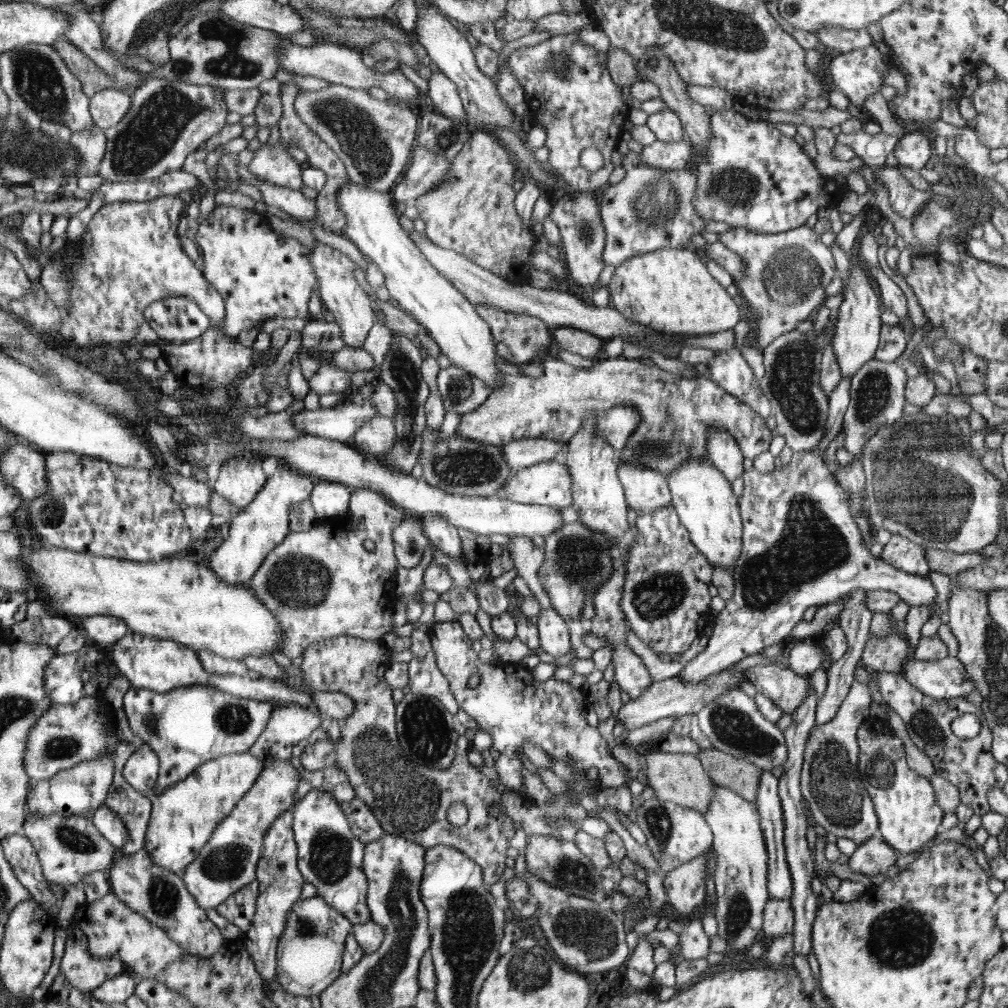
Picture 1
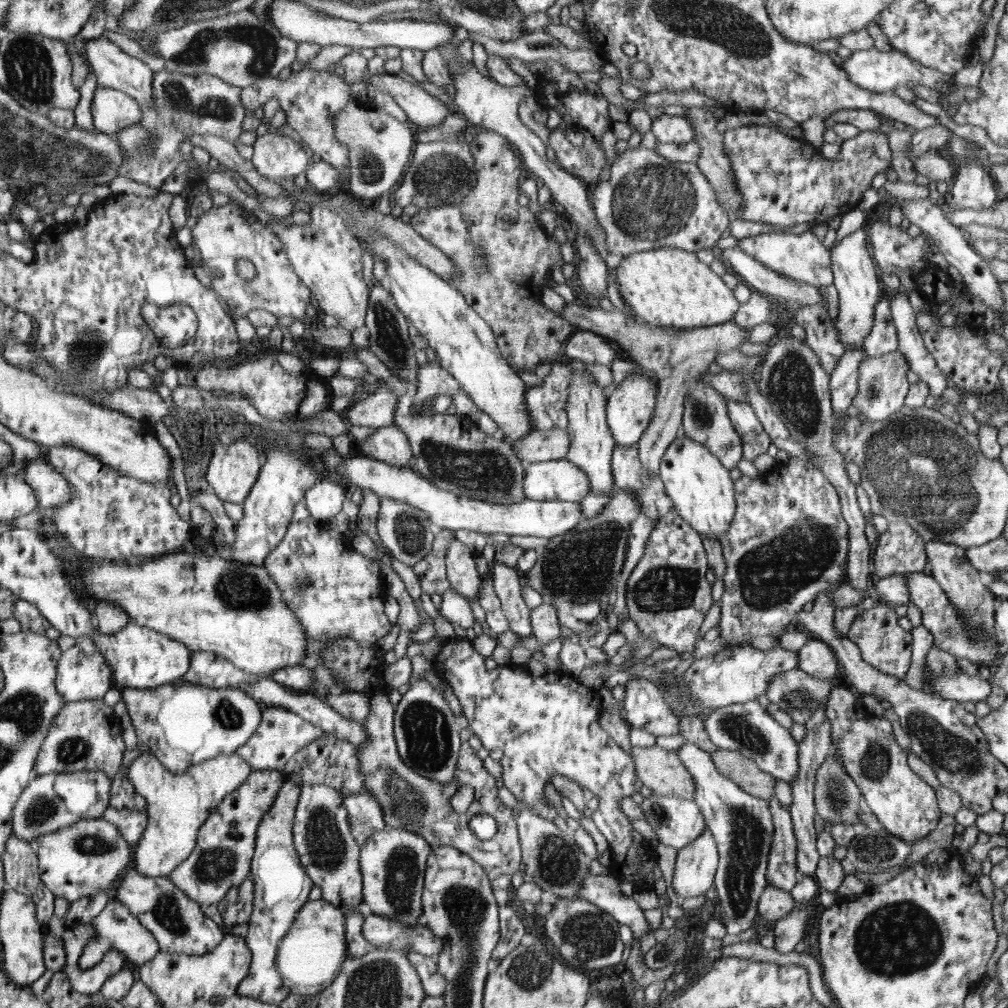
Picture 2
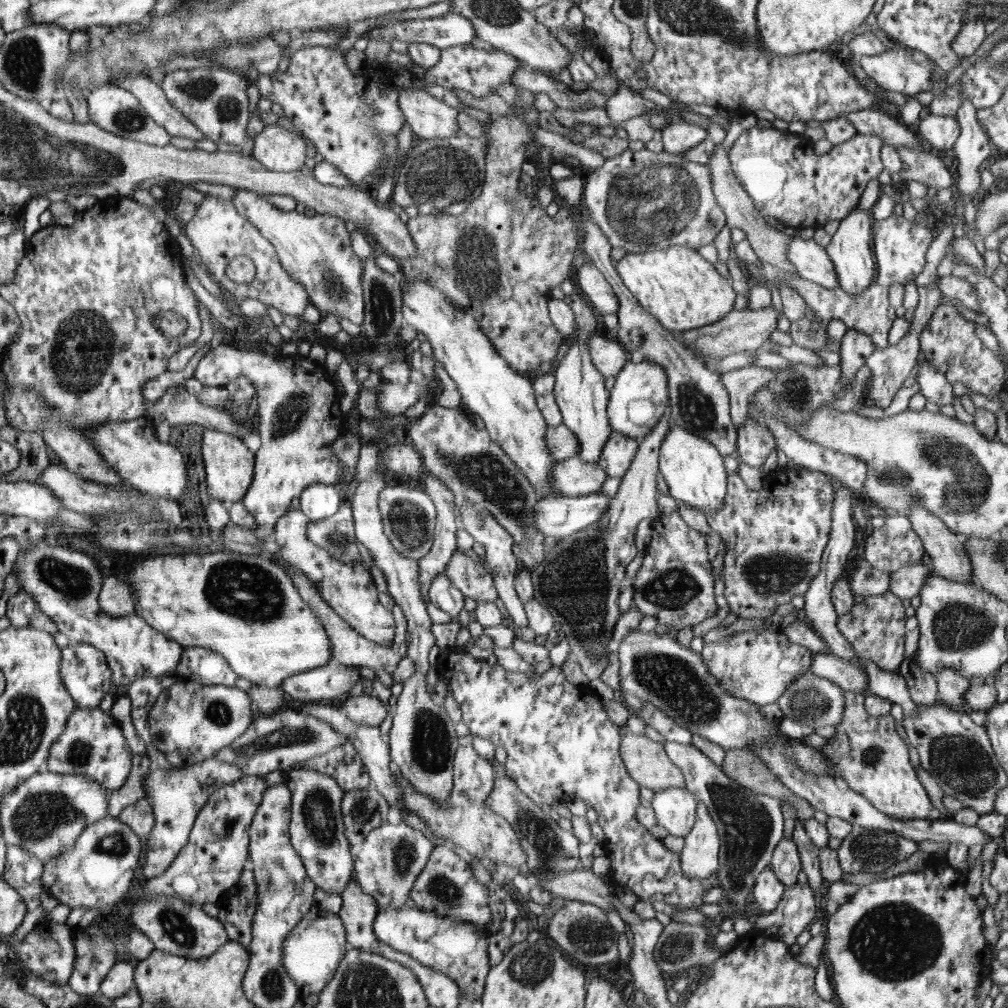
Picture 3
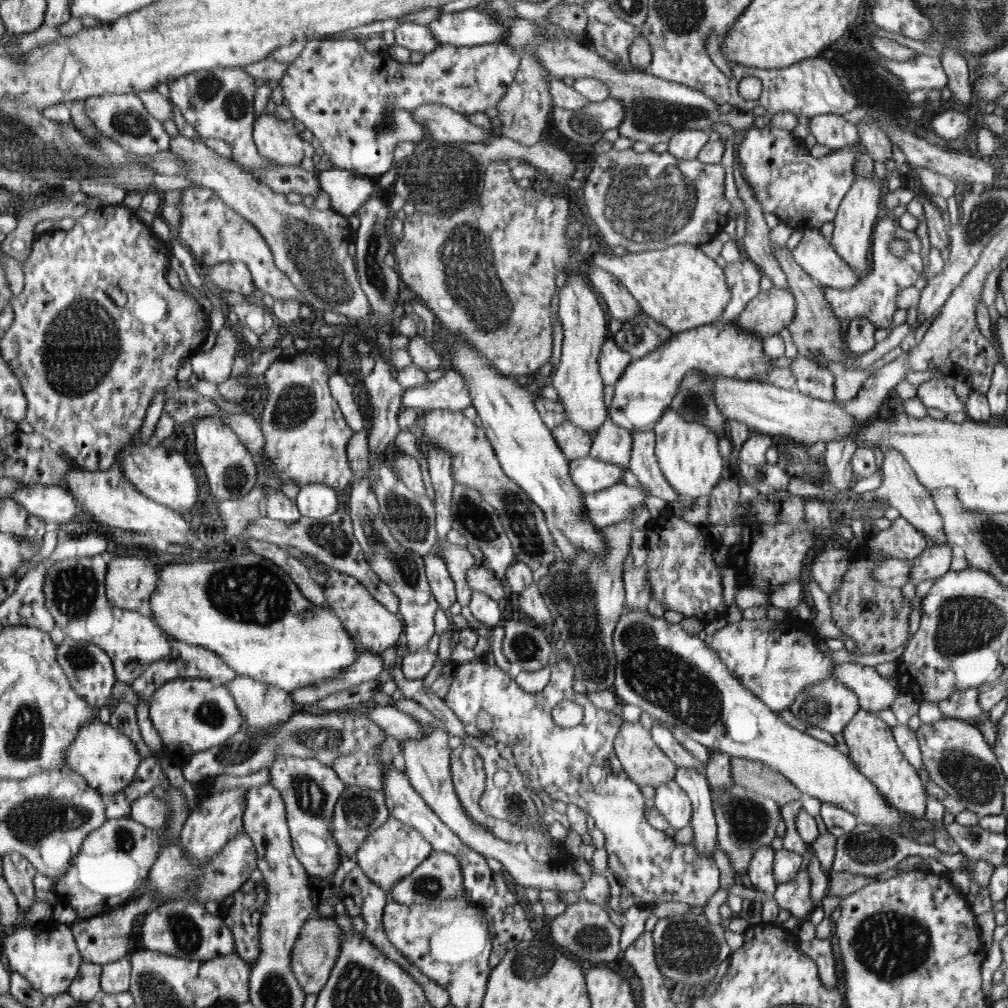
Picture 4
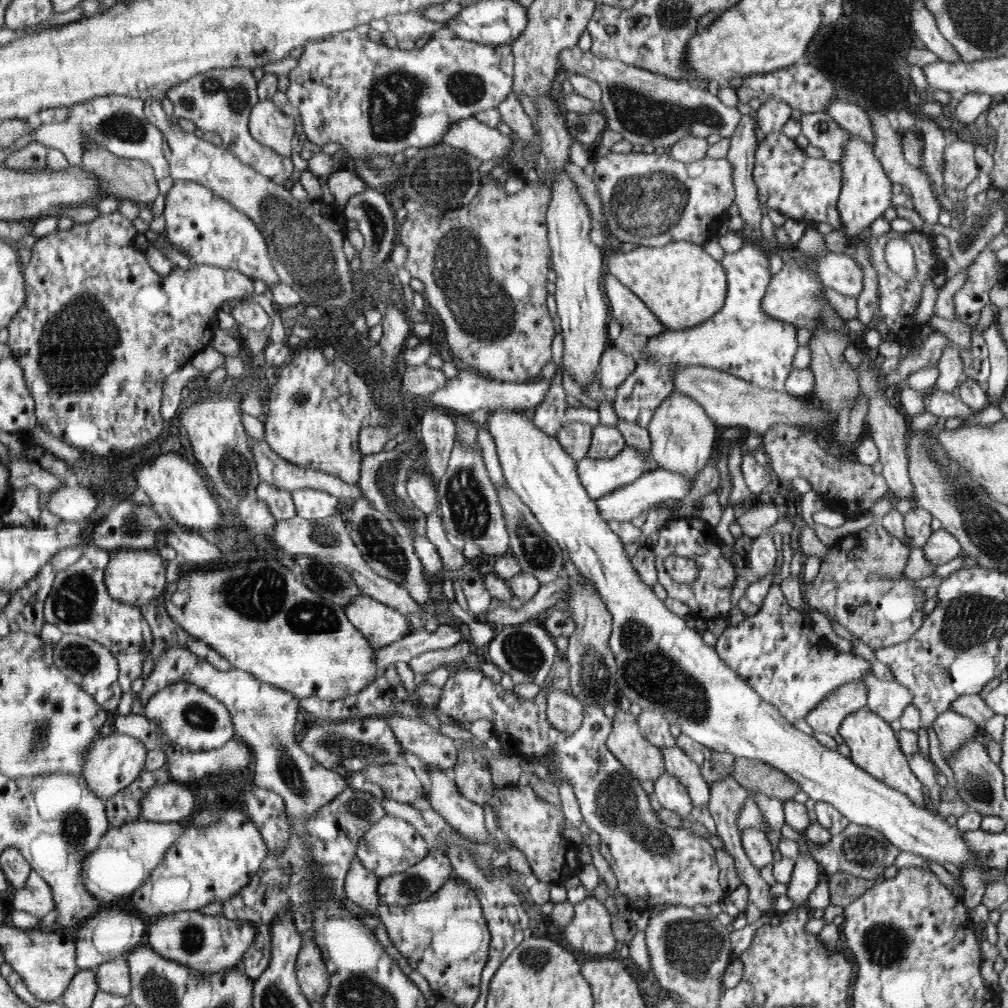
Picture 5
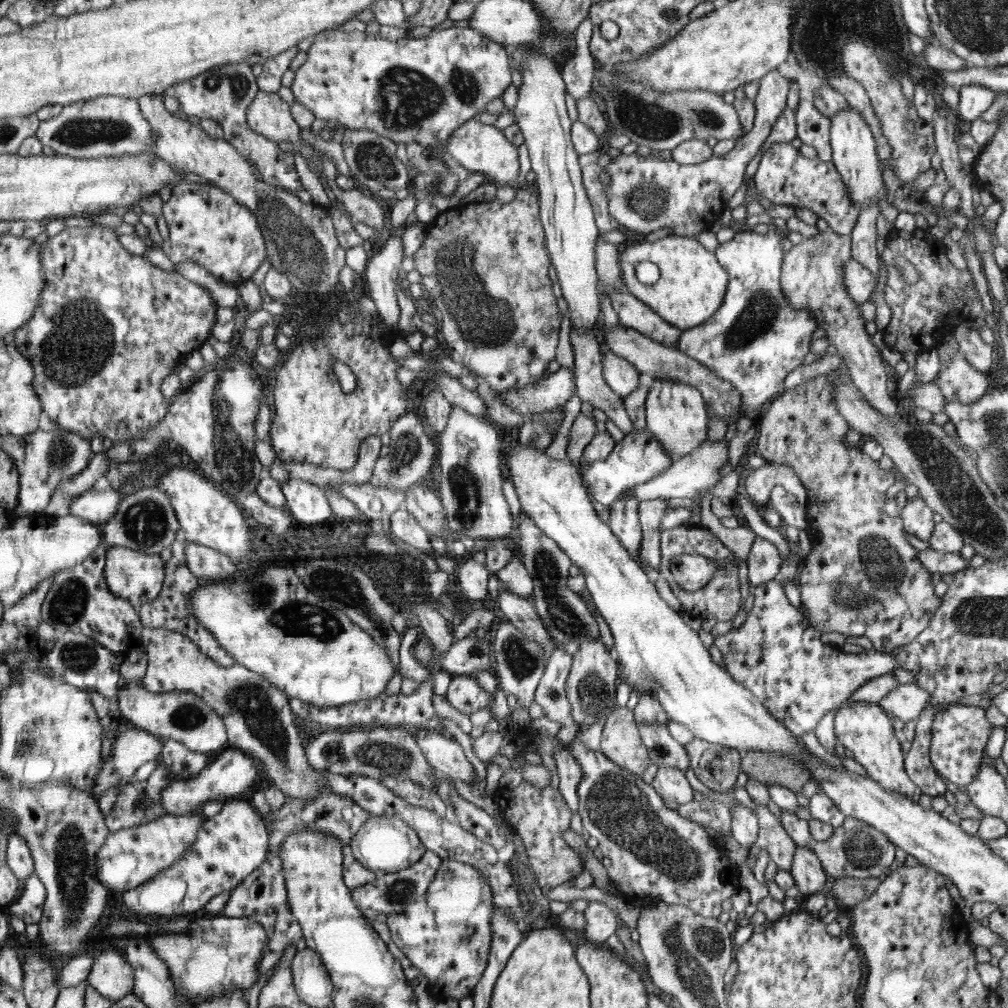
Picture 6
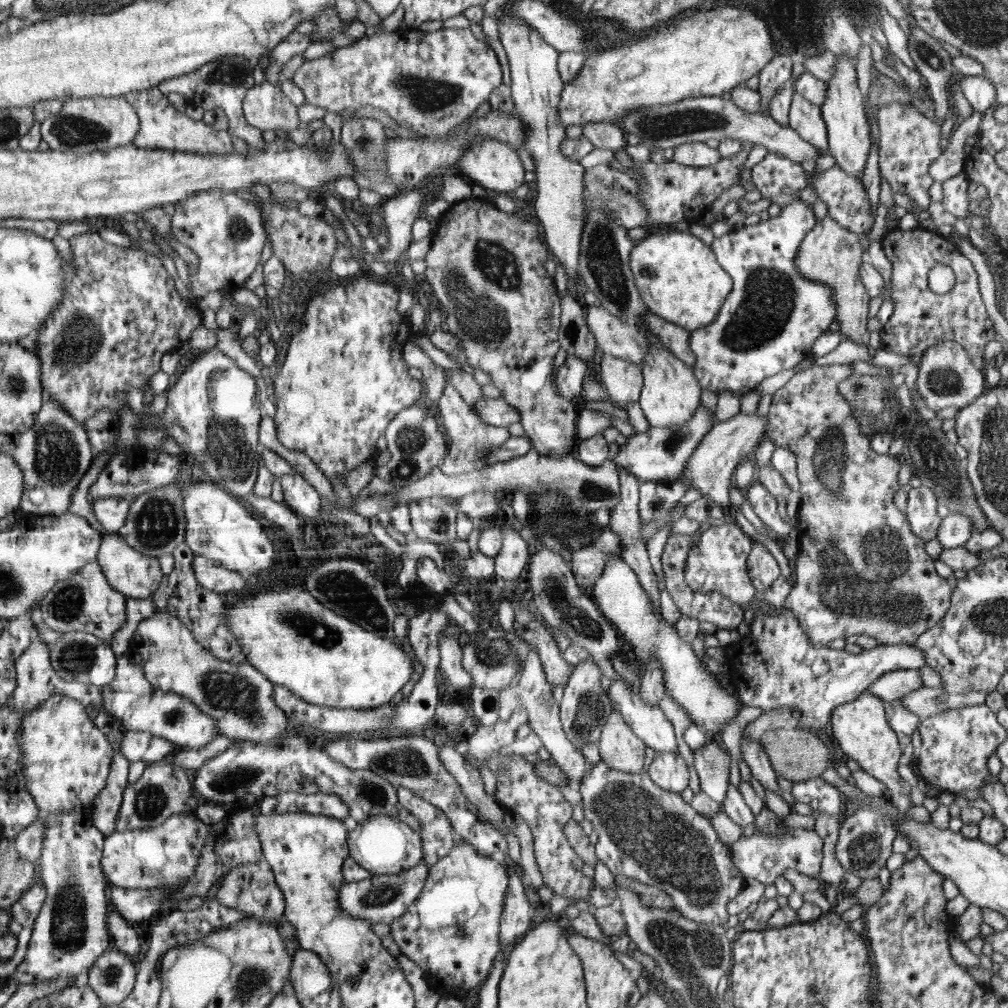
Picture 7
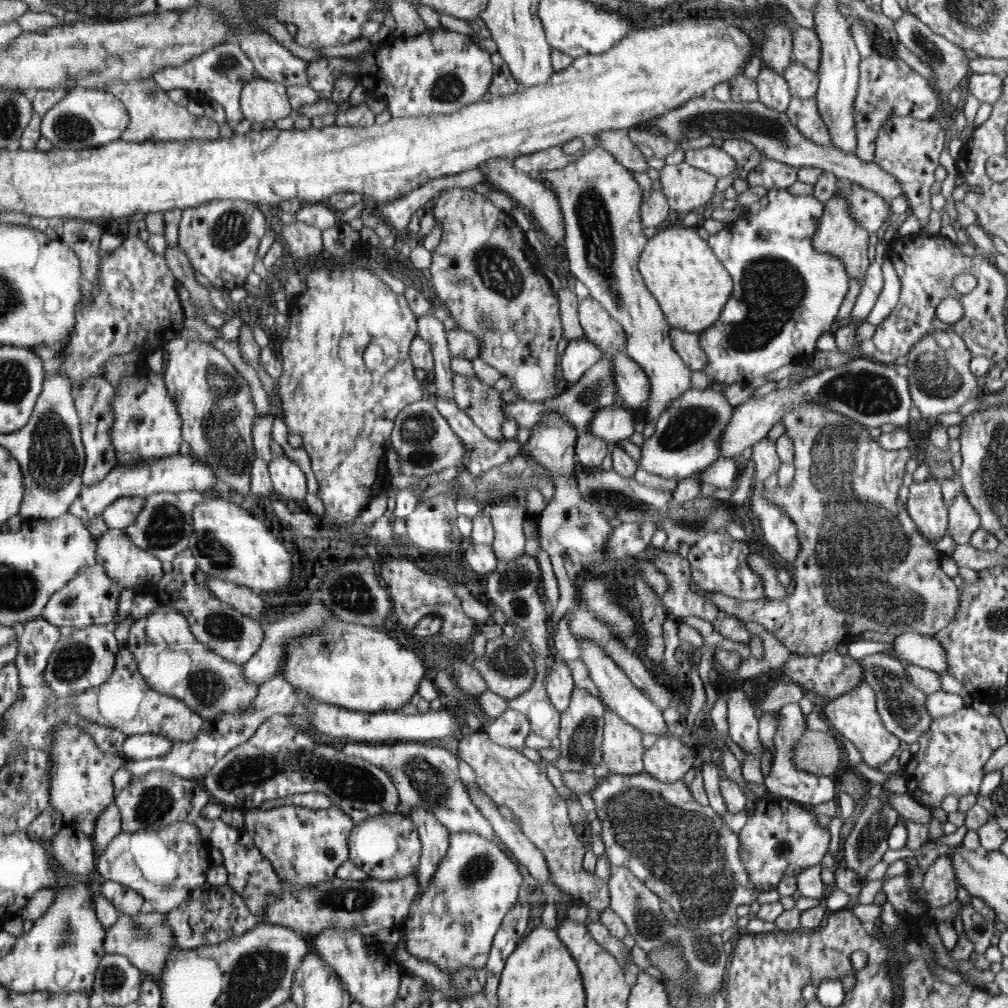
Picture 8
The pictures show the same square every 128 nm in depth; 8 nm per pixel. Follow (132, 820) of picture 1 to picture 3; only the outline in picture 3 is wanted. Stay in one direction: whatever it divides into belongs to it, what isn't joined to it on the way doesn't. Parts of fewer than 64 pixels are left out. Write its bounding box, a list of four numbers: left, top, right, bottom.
[108,755,151,817]

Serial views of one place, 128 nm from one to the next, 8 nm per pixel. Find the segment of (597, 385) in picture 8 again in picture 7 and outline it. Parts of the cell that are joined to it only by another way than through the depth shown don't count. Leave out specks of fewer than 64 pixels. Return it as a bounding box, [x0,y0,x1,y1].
[474,397,520,428]

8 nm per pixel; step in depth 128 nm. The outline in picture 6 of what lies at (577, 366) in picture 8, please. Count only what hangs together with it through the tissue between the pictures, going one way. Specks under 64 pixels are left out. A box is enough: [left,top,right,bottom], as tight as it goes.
[499,367,576,418]

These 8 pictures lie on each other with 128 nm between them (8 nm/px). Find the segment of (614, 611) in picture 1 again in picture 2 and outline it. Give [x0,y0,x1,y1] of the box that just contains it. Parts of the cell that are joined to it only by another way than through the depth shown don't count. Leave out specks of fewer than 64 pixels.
[621,677,682,737]

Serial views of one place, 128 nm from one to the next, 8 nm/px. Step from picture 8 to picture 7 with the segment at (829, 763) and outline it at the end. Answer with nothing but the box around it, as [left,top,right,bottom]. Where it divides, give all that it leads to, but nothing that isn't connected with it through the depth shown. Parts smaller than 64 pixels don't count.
[760,728,830,808]

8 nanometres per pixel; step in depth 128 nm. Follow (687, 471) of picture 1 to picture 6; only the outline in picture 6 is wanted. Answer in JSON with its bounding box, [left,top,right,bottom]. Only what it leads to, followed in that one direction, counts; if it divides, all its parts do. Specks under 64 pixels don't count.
[647,378,708,460]

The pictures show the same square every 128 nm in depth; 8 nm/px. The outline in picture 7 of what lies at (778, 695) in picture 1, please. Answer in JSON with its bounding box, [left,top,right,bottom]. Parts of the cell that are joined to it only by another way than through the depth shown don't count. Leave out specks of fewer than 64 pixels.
[867,669,924,702]

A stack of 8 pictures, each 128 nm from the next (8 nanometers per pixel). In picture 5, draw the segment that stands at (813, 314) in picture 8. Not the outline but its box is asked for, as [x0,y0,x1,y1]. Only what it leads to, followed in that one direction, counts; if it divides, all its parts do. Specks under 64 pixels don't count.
[612,241,798,428]

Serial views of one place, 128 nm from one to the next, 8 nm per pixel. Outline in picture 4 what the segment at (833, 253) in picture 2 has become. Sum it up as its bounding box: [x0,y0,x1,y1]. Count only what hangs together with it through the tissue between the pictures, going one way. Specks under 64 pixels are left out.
[831,174,881,277]

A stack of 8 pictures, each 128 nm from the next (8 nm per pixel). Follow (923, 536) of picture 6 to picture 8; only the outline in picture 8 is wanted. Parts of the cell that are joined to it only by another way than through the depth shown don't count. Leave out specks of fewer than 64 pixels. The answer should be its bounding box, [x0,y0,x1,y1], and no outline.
[906,480,948,544]

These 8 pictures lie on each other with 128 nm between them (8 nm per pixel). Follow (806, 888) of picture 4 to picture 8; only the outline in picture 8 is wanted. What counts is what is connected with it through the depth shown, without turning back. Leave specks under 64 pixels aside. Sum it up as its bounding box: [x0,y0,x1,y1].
[739,792,830,889]

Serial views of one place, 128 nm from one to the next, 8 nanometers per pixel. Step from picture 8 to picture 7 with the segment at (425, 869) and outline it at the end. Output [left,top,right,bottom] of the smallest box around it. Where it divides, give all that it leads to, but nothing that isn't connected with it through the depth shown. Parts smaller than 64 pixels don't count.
[397,787,458,867]

